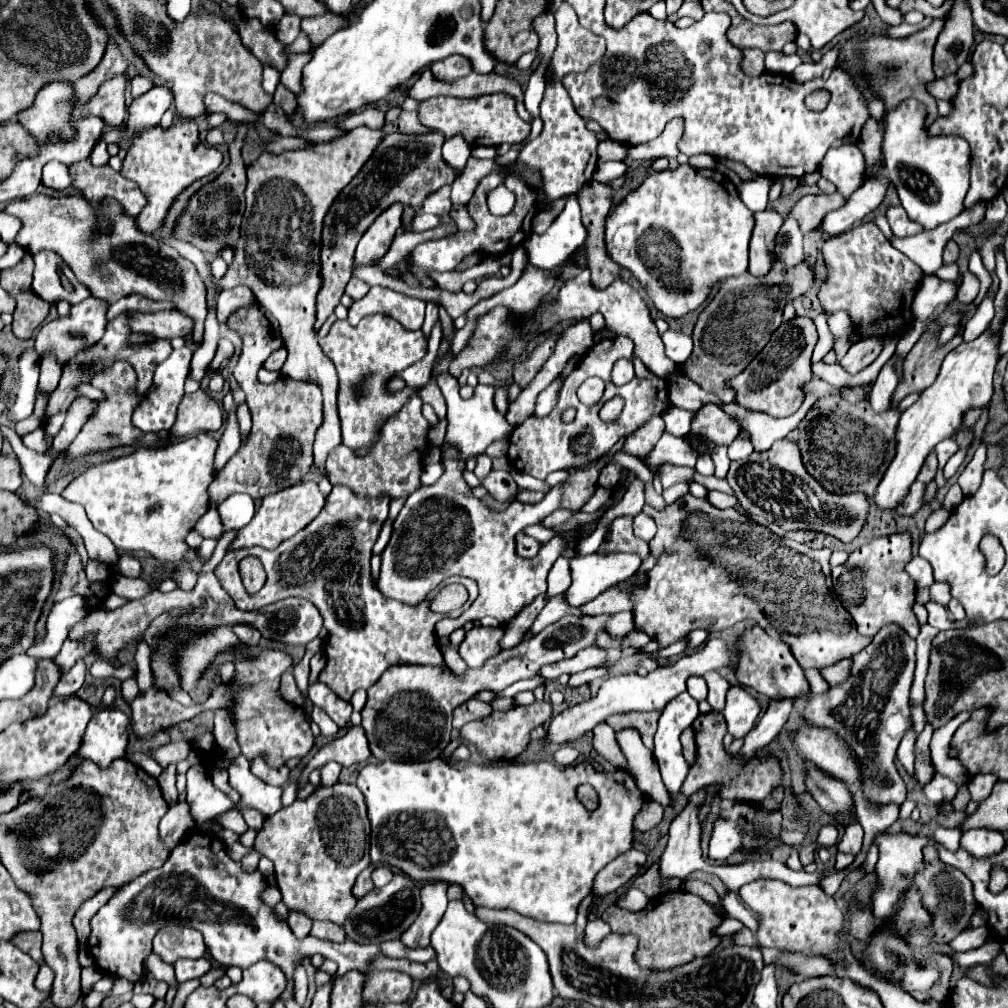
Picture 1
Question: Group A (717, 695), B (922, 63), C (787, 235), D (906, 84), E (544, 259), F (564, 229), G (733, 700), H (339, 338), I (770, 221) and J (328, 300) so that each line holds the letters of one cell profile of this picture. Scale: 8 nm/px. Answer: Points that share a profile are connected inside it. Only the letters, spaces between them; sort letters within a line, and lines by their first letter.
A
B D
C
E F
G
H
I
J

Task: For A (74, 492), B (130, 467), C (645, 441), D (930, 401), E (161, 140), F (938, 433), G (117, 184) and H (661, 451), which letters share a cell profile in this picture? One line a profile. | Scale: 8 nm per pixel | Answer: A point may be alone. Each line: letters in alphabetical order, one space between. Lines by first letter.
A B
C
D F
E
G
H

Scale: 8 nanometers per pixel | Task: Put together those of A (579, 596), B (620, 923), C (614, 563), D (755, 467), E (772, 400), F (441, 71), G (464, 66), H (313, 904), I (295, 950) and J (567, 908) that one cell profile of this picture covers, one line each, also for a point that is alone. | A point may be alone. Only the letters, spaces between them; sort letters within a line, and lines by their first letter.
A C
B
D
E
F G
H
I
J

